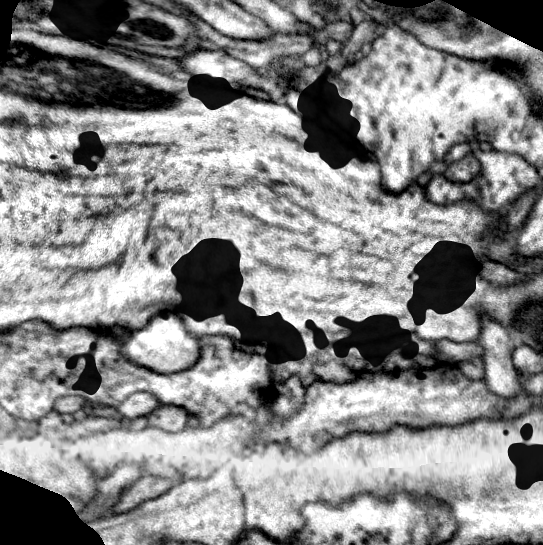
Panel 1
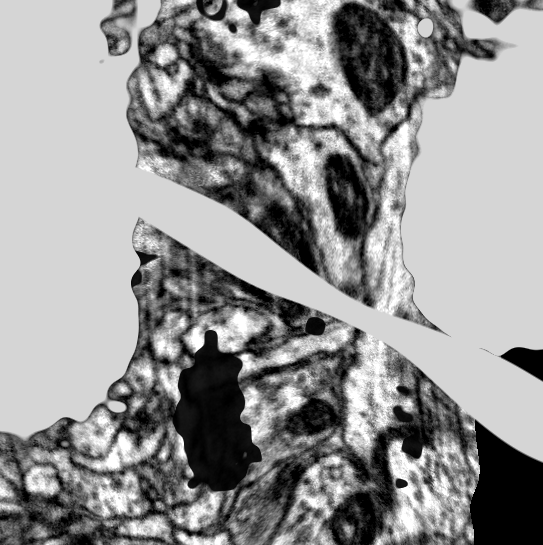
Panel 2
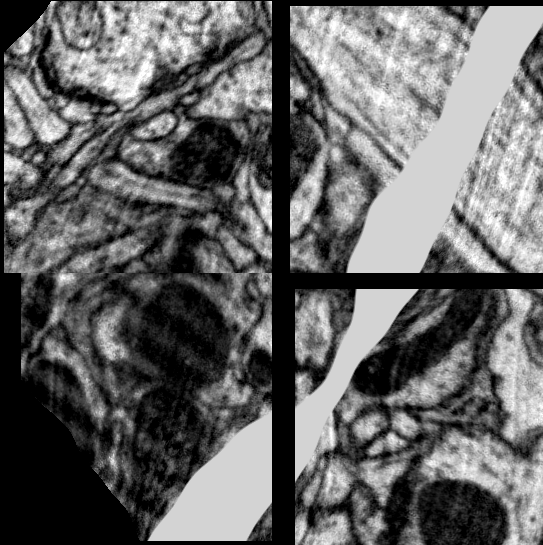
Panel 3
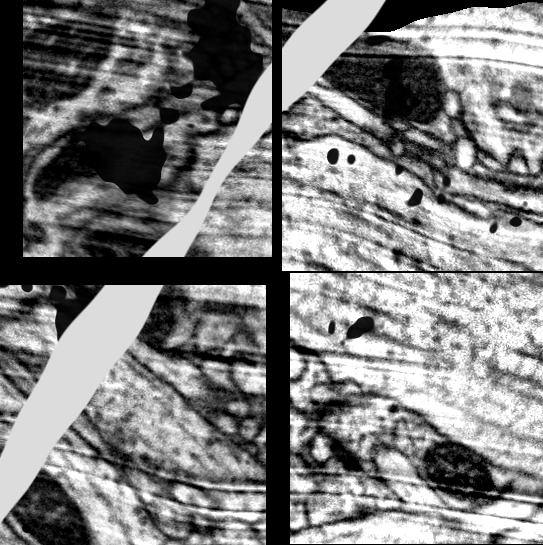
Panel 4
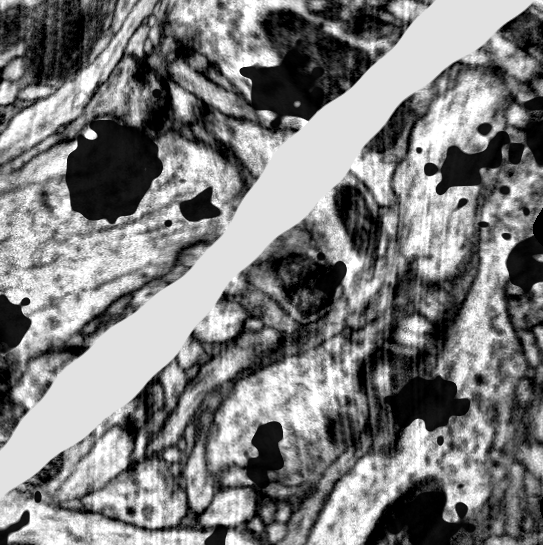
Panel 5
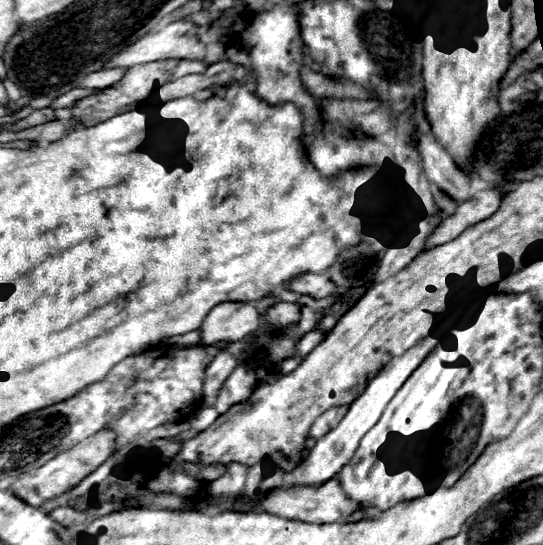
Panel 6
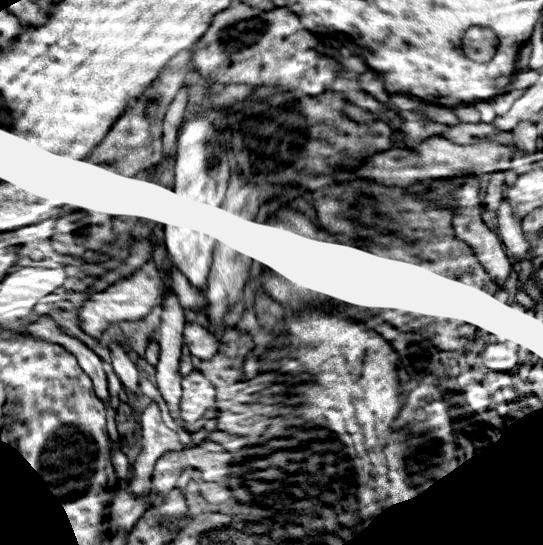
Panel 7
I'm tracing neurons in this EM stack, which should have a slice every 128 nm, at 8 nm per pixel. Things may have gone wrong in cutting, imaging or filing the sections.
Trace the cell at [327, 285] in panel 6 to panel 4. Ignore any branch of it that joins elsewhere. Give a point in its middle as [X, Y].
[213, 329]

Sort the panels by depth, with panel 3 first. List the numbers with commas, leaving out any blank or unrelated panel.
3, 7, 2, 5, 4, 6, 1

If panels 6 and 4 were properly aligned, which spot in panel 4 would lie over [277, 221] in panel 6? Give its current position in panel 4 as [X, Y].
[237, 220]

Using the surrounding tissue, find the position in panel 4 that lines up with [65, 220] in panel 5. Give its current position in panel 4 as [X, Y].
[384, 250]

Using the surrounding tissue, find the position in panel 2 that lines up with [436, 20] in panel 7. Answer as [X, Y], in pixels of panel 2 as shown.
[285, 13]

